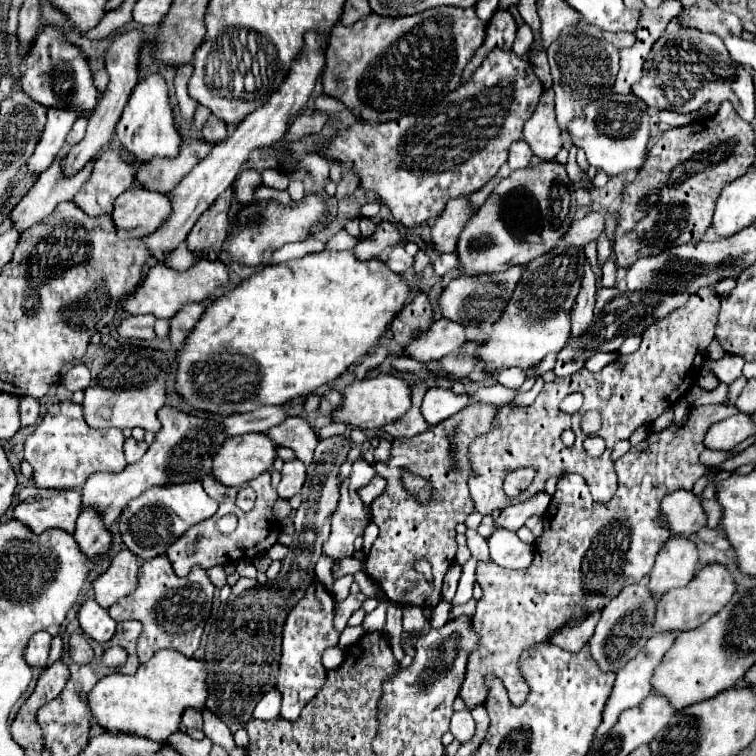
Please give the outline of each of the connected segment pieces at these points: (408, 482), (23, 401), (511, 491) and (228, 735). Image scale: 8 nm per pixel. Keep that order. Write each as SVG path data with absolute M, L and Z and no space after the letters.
M404 470L404 472L402 472L402 480L404 480L404 486L406 486L412 494L416 494L420 500L428 500L428 496L430 496L430 486L428 486L428 482L426 482L424 478L420 478L420 476Z
M22 396L20 398L20 428L36 424L38 416L40 416L40 404L38 404L38 400Z
M522 468L522 470L518 470L518 472L512 472L512 474L508 474L508 478L506 478L506 494L508 494L510 498L518 496L520 492L524 492L524 490L528 488L530 482L532 482L532 472L528 474L528 468Z
M204 710L204 728L202 730L204 730L206 738L212 740L212 744L222 746L224 750L236 748L232 732L228 730L228 726L220 718L216 718L212 712L208 712L208 710Z

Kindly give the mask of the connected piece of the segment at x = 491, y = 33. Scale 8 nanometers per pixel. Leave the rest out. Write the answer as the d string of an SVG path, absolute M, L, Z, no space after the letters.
M498 8L494 12L494 16L488 20L486 38L484 38L482 46L476 50L476 54L472 56L472 60L462 70L462 82L468 82L468 78L476 70L476 66L480 66L480 62L484 60L484 54L488 54L490 50L500 48L500 50L510 52L514 36L516 36L516 28L518 28L518 24L516 24L516 20L512 22L512 14L508 10L500 10Z

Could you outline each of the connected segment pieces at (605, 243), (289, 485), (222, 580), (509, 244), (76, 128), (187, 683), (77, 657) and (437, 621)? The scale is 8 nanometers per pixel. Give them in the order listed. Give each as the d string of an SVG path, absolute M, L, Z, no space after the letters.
M603 231L596 240L598 266L601 269L604 262L610 258L612 248L610 240L605 231Z
M298 458L284 462L284 466L282 466L282 480L278 484L278 496L288 500L294 494L298 494L300 486L304 484L304 474L306 474L306 466Z
M222 566L208 568L208 570L206 570L206 574L208 574L210 582L212 582L216 588L222 588L222 586L226 584L226 572L224 572L224 568L222 568Z
M540 162L512 172L494 188L494 192L486 198L486 202L472 214L472 220L468 220L462 234L458 236L456 254L462 266L462 274L464 276L494 274L504 272L510 266L528 264L532 258L546 254L556 246L556 242L564 236L564 230L568 230L568 226L572 224L574 214L576 214L576 190L572 188L572 182L566 178L564 166L560 166L558 162Z
M78 118L78 120L74 122L74 126L72 126L72 130L68 132L66 142L68 142L70 146L74 146L74 144L78 144L78 142L84 138L84 134L86 134L86 118Z
M174 650L156 652L146 664L140 664L136 674L108 674L88 692L88 708L94 724L106 732L134 734L154 742L166 742L178 730L182 712L186 708L204 708L206 690L206 664L202 660L184 658Z
M73 634L69 640L71 658L75 663L86 665L92 662L94 652L87 640L78 634Z
M440 602L440 604L432 610L430 626L432 626L432 628L442 628L442 626L448 622L448 614L450 614L450 604Z

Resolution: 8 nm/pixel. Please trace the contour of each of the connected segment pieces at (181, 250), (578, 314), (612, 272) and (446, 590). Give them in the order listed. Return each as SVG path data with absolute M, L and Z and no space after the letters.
M182 242L182 246L178 246L178 248L168 256L168 262L164 262L164 264L172 266L174 270L186 270L186 268L188 268L190 264L194 264L194 262L198 262L198 258L194 258L192 252L186 250L186 242Z
M584 264L584 278L582 288L576 298L576 304L572 306L572 338L578 338L590 324L592 324L592 310L594 310L594 292L596 292L596 274L592 272L590 264Z
M608 260L606 264L604 264L604 268L602 268L602 274L604 274L604 286L614 286L614 282L616 282L616 264L612 262L612 260Z
M454 562L454 564L448 568L446 576L444 576L444 586L442 586L442 598L444 598L444 600L452 602L454 592L456 592L456 586L458 586L458 580L460 580L460 574L462 574L462 566L460 566L458 562Z

